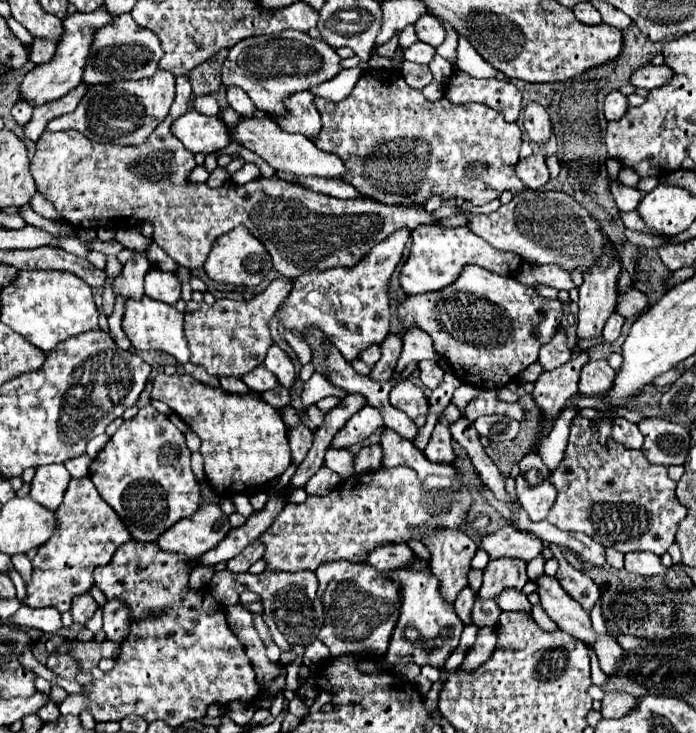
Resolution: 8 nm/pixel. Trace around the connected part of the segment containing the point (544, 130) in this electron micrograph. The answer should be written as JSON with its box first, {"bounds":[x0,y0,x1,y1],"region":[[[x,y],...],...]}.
{"bounds":[522,103,550,143],"region":[[[530,103],[530,105],[526,105],[526,109],[524,109],[524,113],[522,113],[522,117],[524,117],[524,129],[526,129],[526,133],[528,133],[528,137],[534,141],[534,143],[544,143],[544,141],[548,141],[548,137],[550,137],[550,117],[548,117],[548,111],[542,107],[542,105],[538,105],[538,103]]]}

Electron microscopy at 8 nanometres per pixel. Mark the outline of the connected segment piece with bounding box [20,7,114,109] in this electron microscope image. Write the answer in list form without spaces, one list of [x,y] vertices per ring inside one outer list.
[[[100,7],[94,13],[72,13],[62,21],[64,27],[64,35],[60,37],[56,55],[42,65],[36,65],[32,71],[26,73],[24,81],[20,83],[20,101],[28,101],[34,109],[48,103],[48,101],[56,101],[60,97],[64,97],[68,91],[72,91],[76,85],[80,85],[82,81],[82,73],[84,73],[84,63],[94,39],[94,31],[104,27],[106,23],[110,23],[114,17]]]

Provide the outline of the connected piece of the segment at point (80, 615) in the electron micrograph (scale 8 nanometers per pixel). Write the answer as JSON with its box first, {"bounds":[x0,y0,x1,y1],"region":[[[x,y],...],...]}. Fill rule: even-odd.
{"bounds":[72,593,98,625],"region":[[[84,593],[84,595],[78,595],[74,601],[72,601],[72,617],[76,623],[84,625],[88,619],[92,619],[92,615],[96,613],[98,609],[98,603],[92,599],[92,595]]]}

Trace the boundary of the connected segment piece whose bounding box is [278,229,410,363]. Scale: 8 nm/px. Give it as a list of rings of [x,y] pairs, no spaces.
[[[398,229],[386,241],[372,247],[356,267],[328,269],[328,271],[308,271],[294,279],[290,297],[280,305],[278,319],[290,331],[308,333],[312,327],[320,329],[324,337],[334,345],[348,363],[358,359],[364,347],[380,345],[390,329],[390,299],[388,283],[402,259],[406,241],[410,239],[408,229]]]

